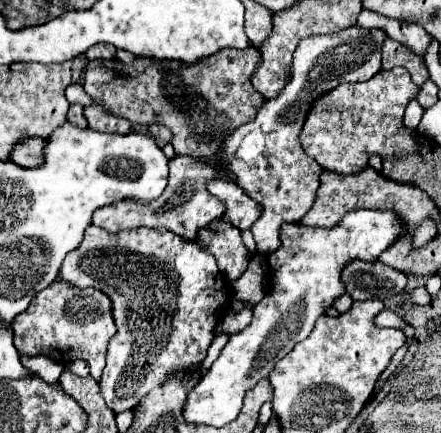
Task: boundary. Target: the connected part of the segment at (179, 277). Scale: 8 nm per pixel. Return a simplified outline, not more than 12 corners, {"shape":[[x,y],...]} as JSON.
{"shape":[[89,227],[59,279],[117,335],[107,407],[201,363],[231,289],[167,229]]}

